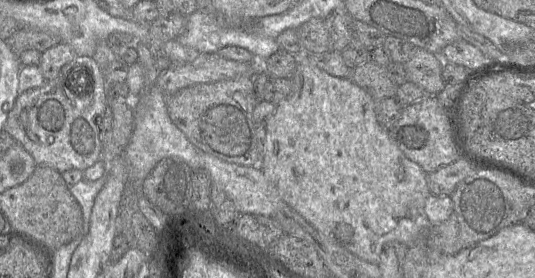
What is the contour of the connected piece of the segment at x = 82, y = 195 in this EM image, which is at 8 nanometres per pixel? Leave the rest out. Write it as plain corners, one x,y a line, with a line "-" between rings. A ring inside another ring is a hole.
68,170
62,174
63,180
69,186
70,193
81,207
82,211
82,235
89,231
91,212
95,198
103,188
106,176
96,181
87,181
83,177
83,171

